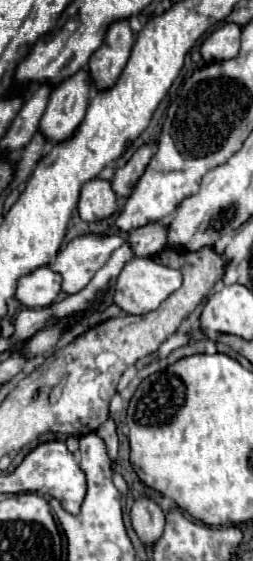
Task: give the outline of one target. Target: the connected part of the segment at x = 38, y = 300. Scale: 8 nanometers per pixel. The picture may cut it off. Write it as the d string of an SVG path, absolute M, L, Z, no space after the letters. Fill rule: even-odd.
M50 265L37 268L33 274L21 278L17 286L17 300L29 308L49 306L61 292L61 274L53 272Z

